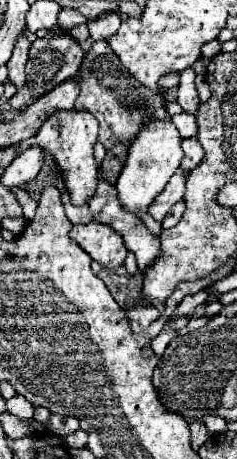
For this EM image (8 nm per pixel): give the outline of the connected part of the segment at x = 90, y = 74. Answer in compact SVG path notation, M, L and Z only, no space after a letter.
M107 40L93 42L91 50L83 56L79 70L79 96L75 100L77 110L91 112L99 122L99 142L105 148L113 148L117 142L131 146L137 130L141 130L145 118L165 118L165 106L161 94L149 94L135 78L131 78L117 54L109 48Z

